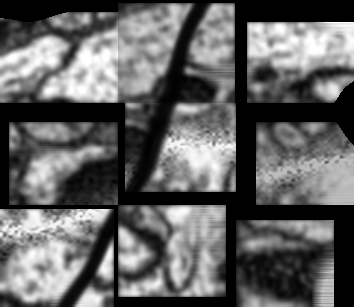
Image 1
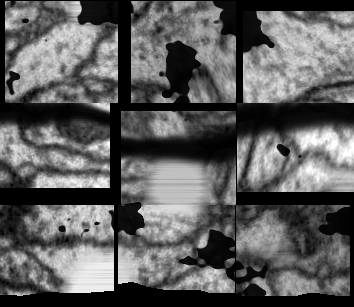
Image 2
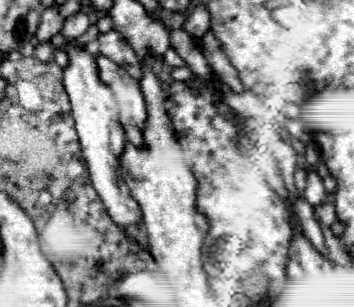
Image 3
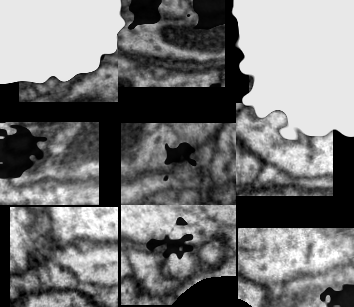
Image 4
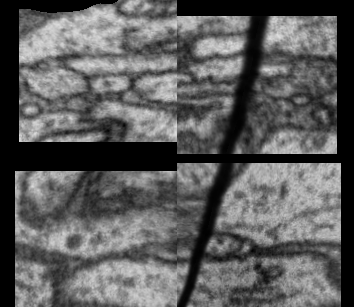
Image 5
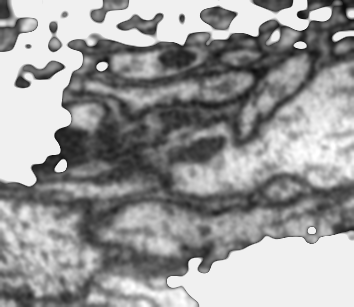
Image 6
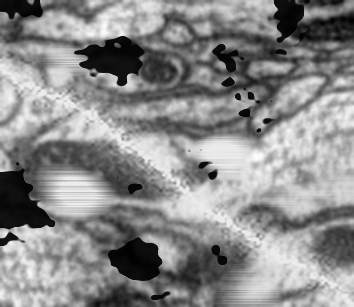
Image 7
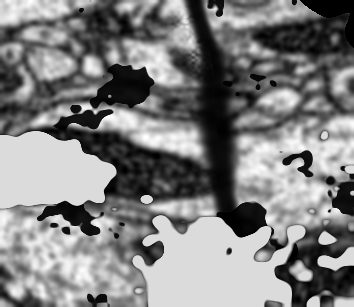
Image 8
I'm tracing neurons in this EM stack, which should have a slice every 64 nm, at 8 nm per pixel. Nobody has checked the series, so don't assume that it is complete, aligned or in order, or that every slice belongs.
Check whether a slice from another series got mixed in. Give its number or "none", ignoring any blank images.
3

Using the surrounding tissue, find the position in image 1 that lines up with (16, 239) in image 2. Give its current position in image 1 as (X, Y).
(22, 295)

